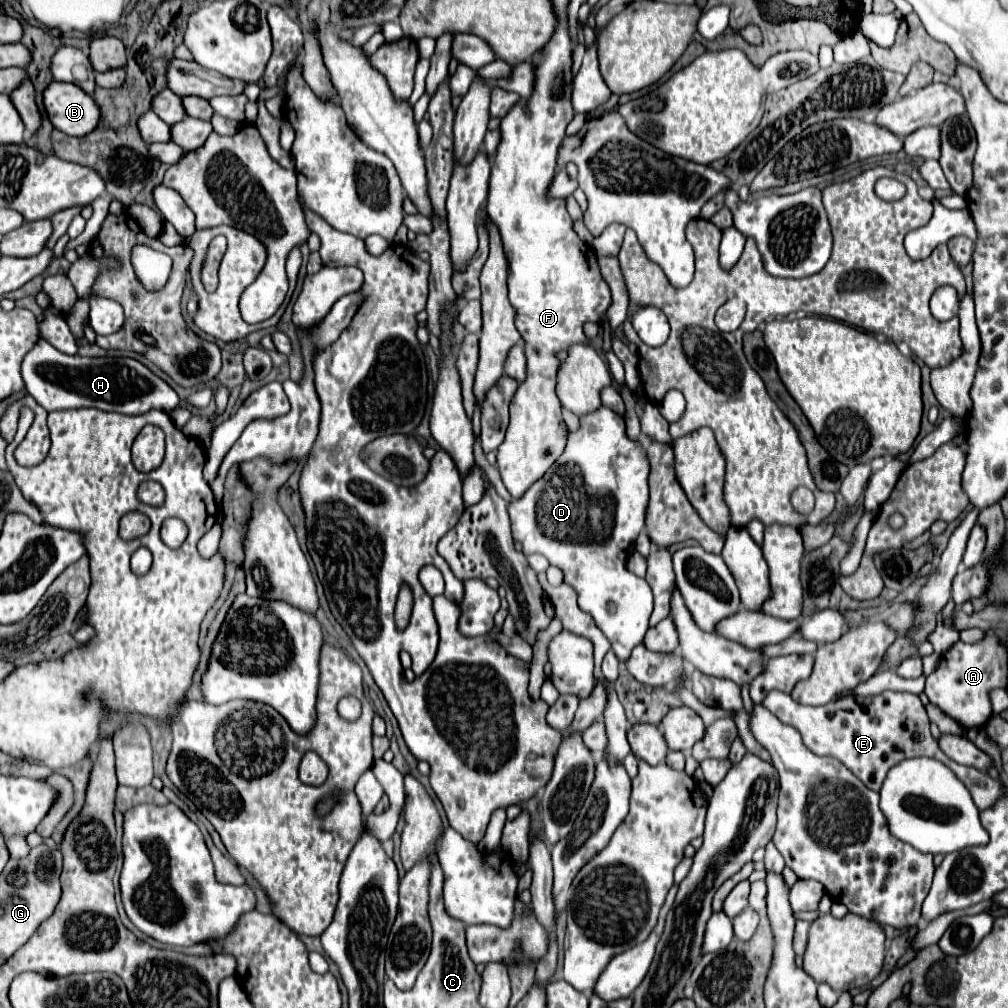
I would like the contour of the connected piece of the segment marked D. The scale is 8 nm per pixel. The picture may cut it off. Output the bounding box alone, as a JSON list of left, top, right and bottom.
[508,408,652,662]

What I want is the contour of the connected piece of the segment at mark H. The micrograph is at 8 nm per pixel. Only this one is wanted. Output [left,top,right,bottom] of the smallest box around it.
[22,338,180,414]

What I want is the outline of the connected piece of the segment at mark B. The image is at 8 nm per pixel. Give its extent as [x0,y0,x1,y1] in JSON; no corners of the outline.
[44,82,98,136]

